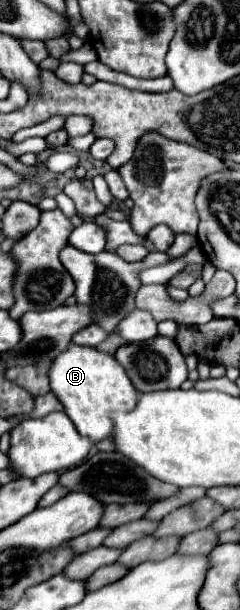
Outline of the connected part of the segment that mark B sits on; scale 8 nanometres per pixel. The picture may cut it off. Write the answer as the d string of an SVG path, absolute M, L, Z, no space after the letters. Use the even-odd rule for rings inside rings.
M70 343L68 349L54 359L50 385L78 433L88 437L92 443L112 435L112 411L132 411L132 407L136 407L136 399L140 399L140 393L132 387L128 375L124 375L124 367L120 367L112 355L76 343Z

